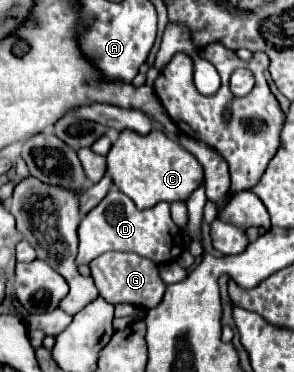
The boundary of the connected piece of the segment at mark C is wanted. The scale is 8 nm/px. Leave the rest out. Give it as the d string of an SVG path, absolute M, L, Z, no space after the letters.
M124 129L108 151L106 165L114 185L126 193L138 209L154 207L160 201L186 201L190 193L202 185L202 167L198 159L158 129L152 129L148 135Z

